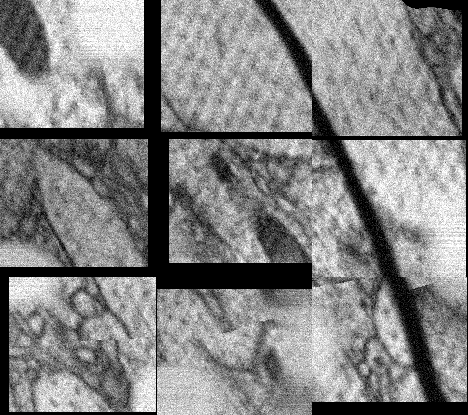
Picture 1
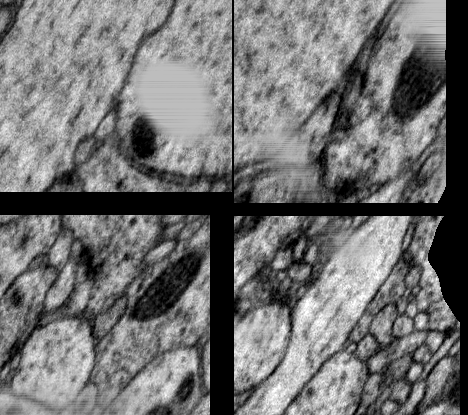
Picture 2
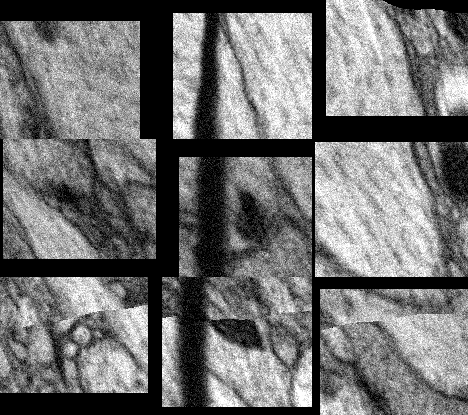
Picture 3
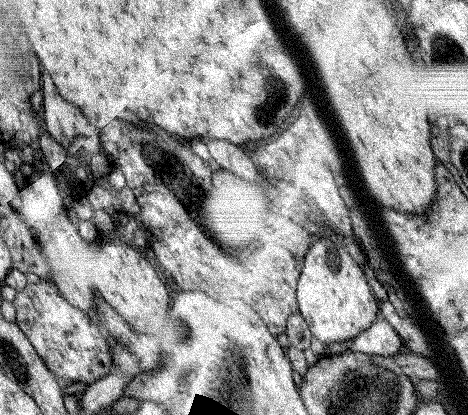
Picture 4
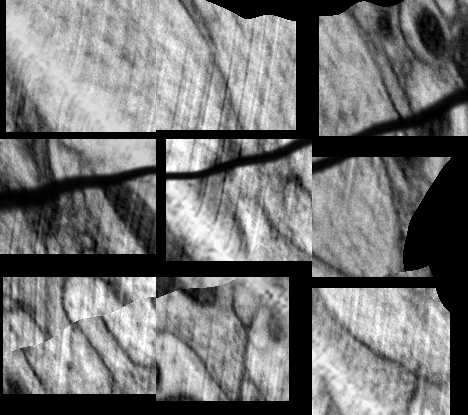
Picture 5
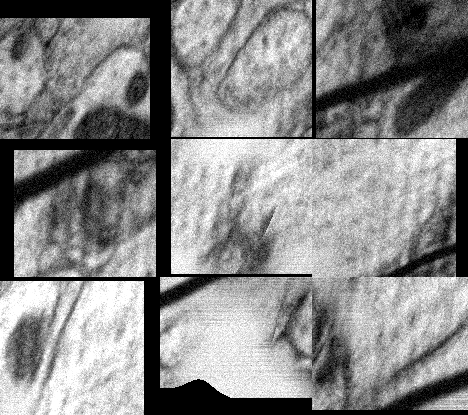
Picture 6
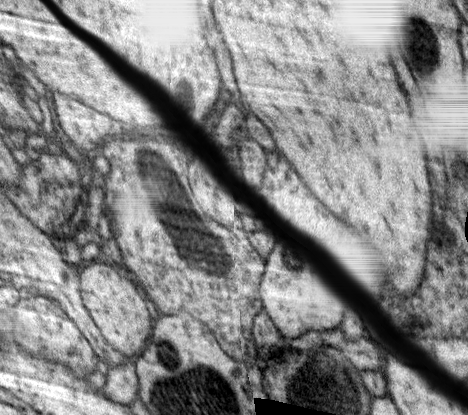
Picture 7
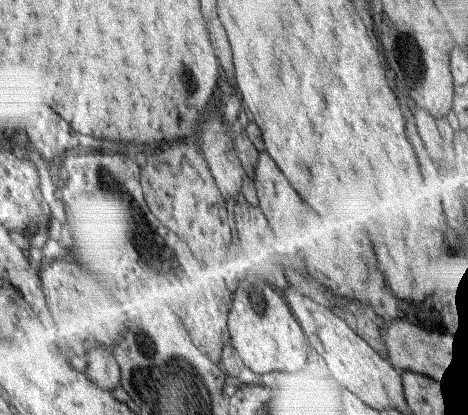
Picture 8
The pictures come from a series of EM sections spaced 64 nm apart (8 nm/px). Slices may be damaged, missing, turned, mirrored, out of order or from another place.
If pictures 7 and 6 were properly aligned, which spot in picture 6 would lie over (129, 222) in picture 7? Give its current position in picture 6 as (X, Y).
(39, 227)

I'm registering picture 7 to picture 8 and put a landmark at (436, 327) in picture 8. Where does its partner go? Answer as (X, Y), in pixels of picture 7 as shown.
(423, 329)

